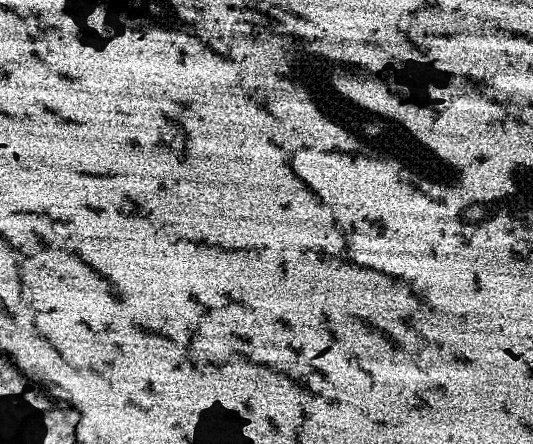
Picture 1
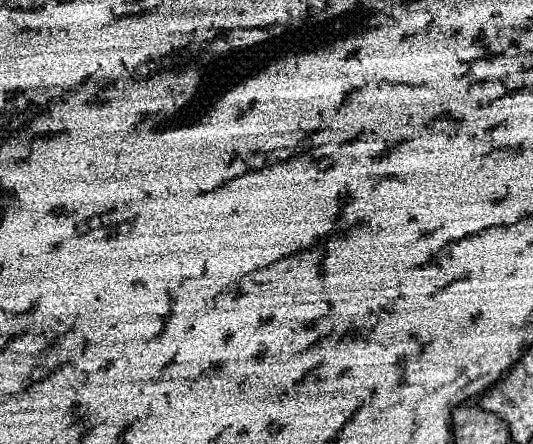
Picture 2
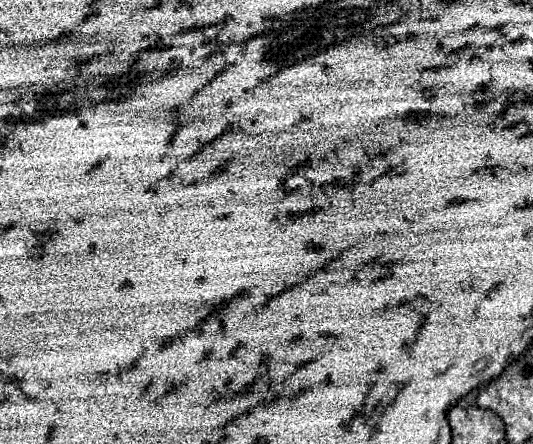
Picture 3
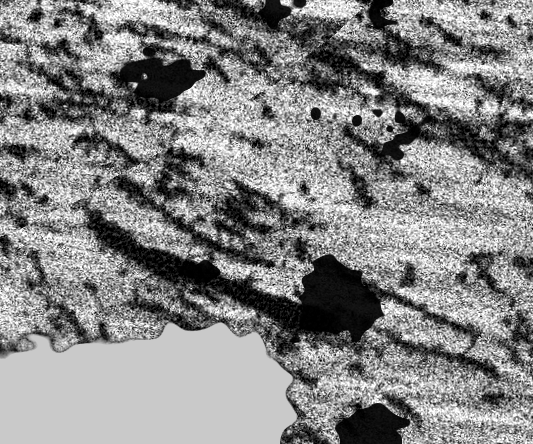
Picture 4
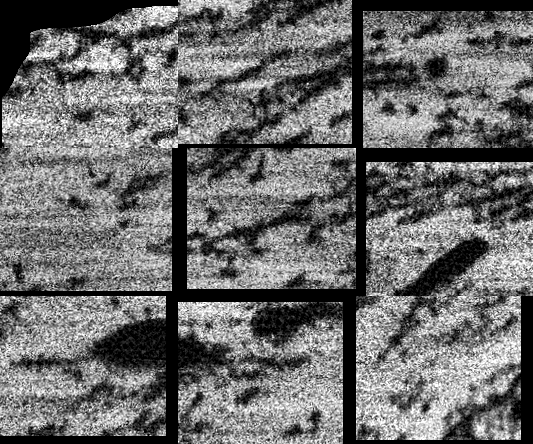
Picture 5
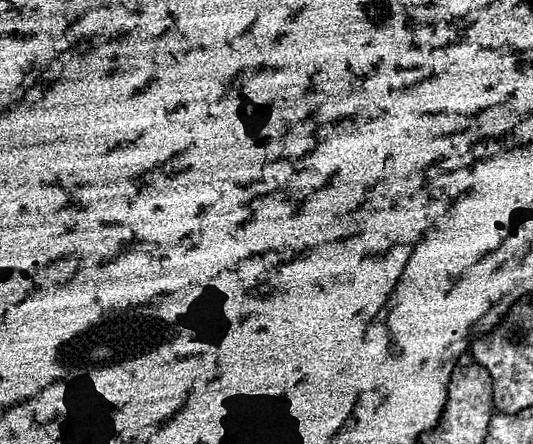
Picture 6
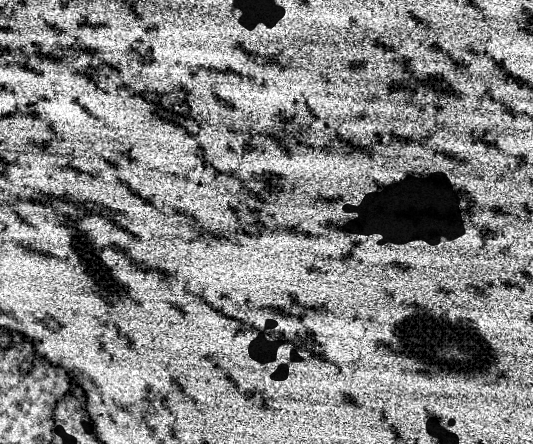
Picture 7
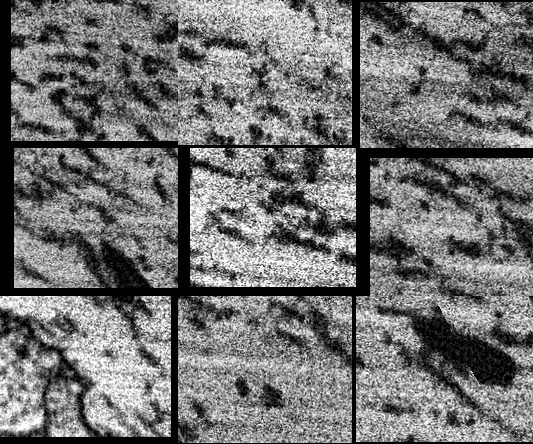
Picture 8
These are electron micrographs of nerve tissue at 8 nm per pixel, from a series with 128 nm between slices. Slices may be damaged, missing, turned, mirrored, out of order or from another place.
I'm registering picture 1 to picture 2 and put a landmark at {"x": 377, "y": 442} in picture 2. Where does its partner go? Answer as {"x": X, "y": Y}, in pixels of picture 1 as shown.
{"x": 155, "y": 442}

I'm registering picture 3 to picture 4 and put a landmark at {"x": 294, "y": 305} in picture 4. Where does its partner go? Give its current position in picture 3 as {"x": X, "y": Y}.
{"x": 198, "y": 303}

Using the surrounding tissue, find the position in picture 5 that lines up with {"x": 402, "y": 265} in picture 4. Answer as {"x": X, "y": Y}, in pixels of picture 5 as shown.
{"x": 105, "y": 271}

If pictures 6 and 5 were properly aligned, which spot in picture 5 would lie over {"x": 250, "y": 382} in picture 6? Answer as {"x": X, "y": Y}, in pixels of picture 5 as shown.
{"x": 249, "y": 418}

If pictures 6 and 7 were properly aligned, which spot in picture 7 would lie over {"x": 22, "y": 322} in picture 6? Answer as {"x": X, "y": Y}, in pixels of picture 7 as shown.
{"x": 506, "y": 312}

